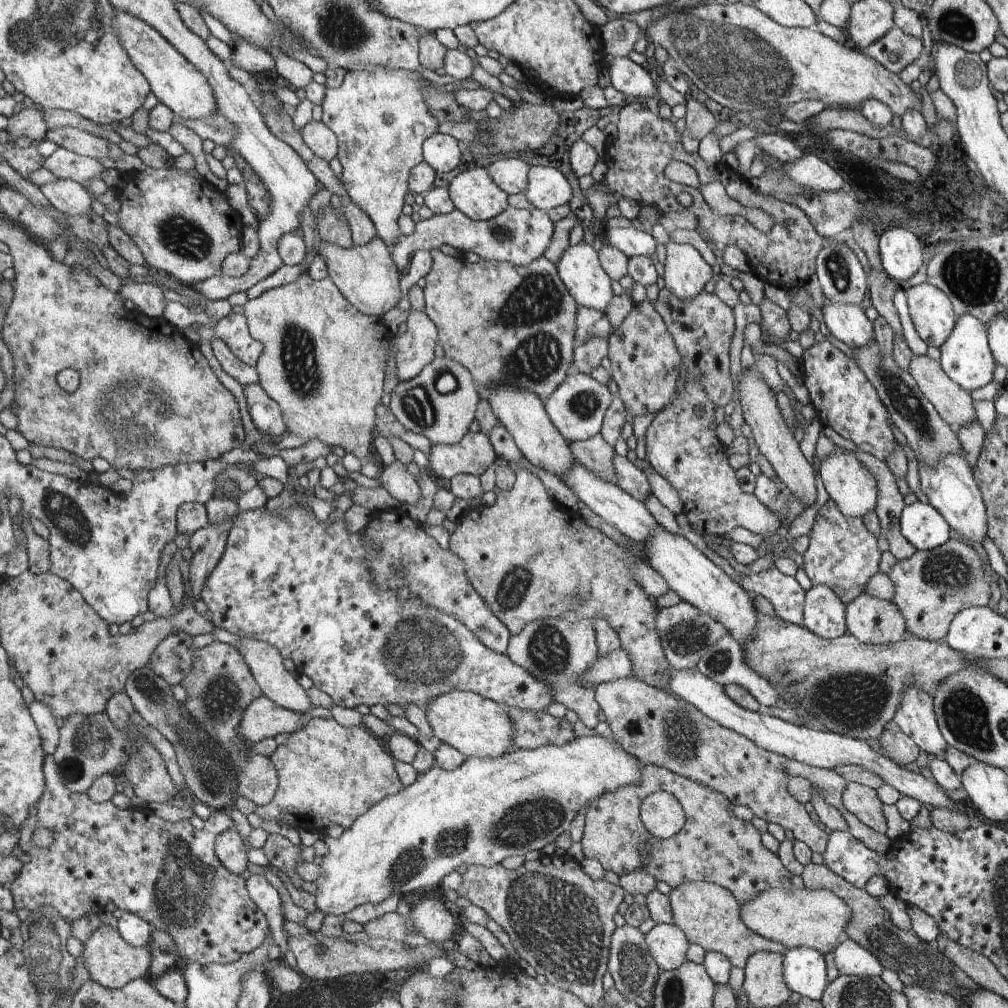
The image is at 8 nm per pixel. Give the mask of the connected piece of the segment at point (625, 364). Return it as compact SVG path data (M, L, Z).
M648 299L641 303L634 302L630 314L608 339L610 375L618 385L617 395L627 412L635 417L661 411L677 392L681 354L652 302Z

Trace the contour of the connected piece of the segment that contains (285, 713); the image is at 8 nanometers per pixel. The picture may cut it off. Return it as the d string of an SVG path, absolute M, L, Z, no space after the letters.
M262 694L245 710L239 731L246 740L257 743L277 734L296 733L302 727L302 714L275 704Z

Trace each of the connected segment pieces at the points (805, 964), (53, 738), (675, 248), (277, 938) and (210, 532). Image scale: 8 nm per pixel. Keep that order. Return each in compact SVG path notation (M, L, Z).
M807 946L789 949L784 955L784 977L789 989L802 997L821 1000L828 984L824 955Z
M33 701L30 705L30 714L40 728L45 754L53 755L59 743L60 719L54 714L50 704L44 701Z
M670 241L666 244L665 286L678 299L693 299L712 280L712 267L692 245Z
M250 874L246 879L246 886L249 887L249 897L257 903L265 917L269 919L274 942L281 950L281 960L284 960L284 954L289 948L289 944L287 934L284 932L283 924L286 920L281 912L281 900L278 891L264 875Z
M226 521L221 525L208 526L205 529L197 530L189 538L189 548L192 550L192 558L189 564L192 592L190 592L194 604L201 598L209 574L217 567L218 561L225 551L227 534L231 527L231 522Z

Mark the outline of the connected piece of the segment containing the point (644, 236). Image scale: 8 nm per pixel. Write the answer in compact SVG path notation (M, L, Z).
M633 226L629 228L608 227L605 230L608 244L621 250L629 257L634 255L650 256L655 253L657 242L651 233Z

